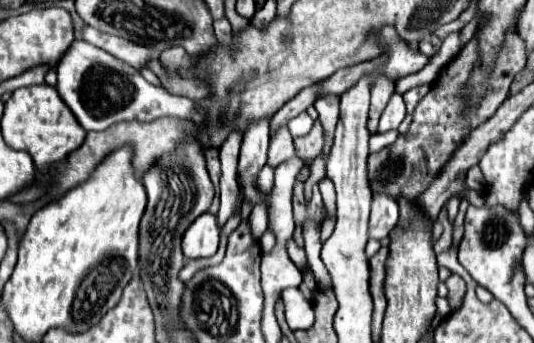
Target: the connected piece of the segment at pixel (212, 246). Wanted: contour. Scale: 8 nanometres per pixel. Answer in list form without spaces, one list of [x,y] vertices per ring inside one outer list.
[[[209,212],[201,214],[183,236],[185,258],[207,258],[217,252],[219,246],[219,226],[217,218]]]

